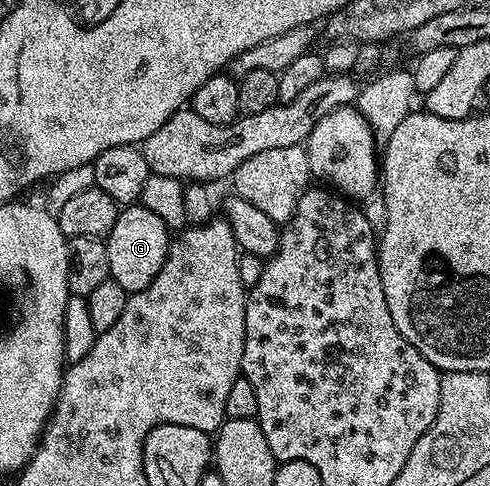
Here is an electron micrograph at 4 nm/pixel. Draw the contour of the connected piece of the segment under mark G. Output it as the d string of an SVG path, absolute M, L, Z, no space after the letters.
M138 202L118 211L115 226L111 226L104 242L109 259L109 279L119 282L125 292L132 294L146 288L155 274L159 274L169 253L171 229L165 225L163 218L151 214L151 210Z

